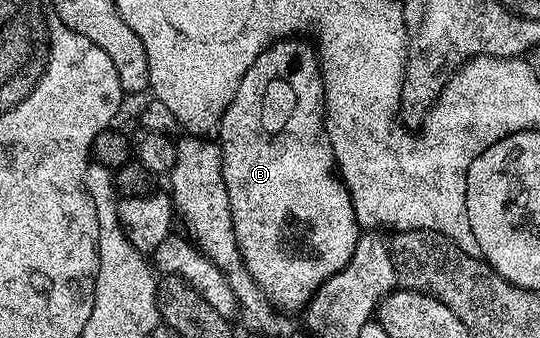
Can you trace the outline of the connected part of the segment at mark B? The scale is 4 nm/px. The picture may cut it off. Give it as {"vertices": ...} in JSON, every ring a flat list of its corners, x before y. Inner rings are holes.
{"vertices":[[308,39,275,41,256,56,250,71,246,71,246,75,242,75,242,83,238,87,230,107,226,107,218,130,218,142,224,160,225,183,229,189,230,211,233,212,234,235,237,236,241,257,249,269,250,275,256,281,256,285,261,288,272,305,280,311,282,309,303,310,312,297,319,292,321,285,347,266,351,256,354,255,354,247,362,232,354,215,354,203,336,168,336,156,330,147,330,139,324,126,324,80,320,74,320,54,311,40,304,40]]}

